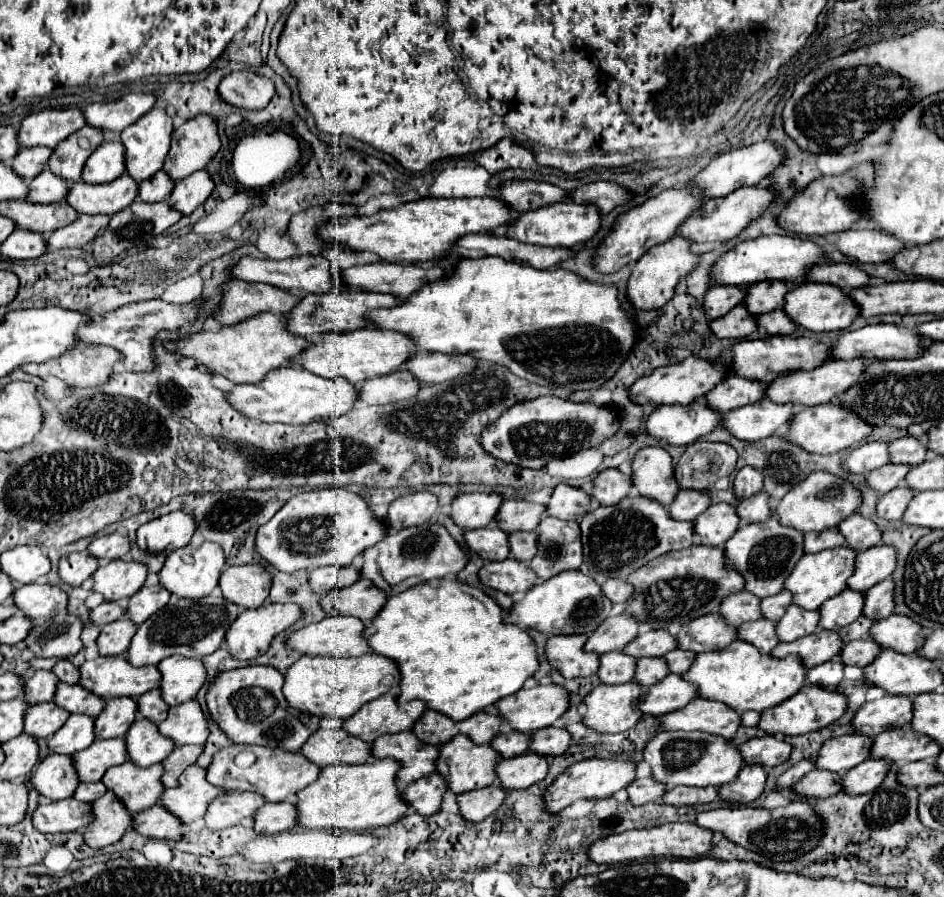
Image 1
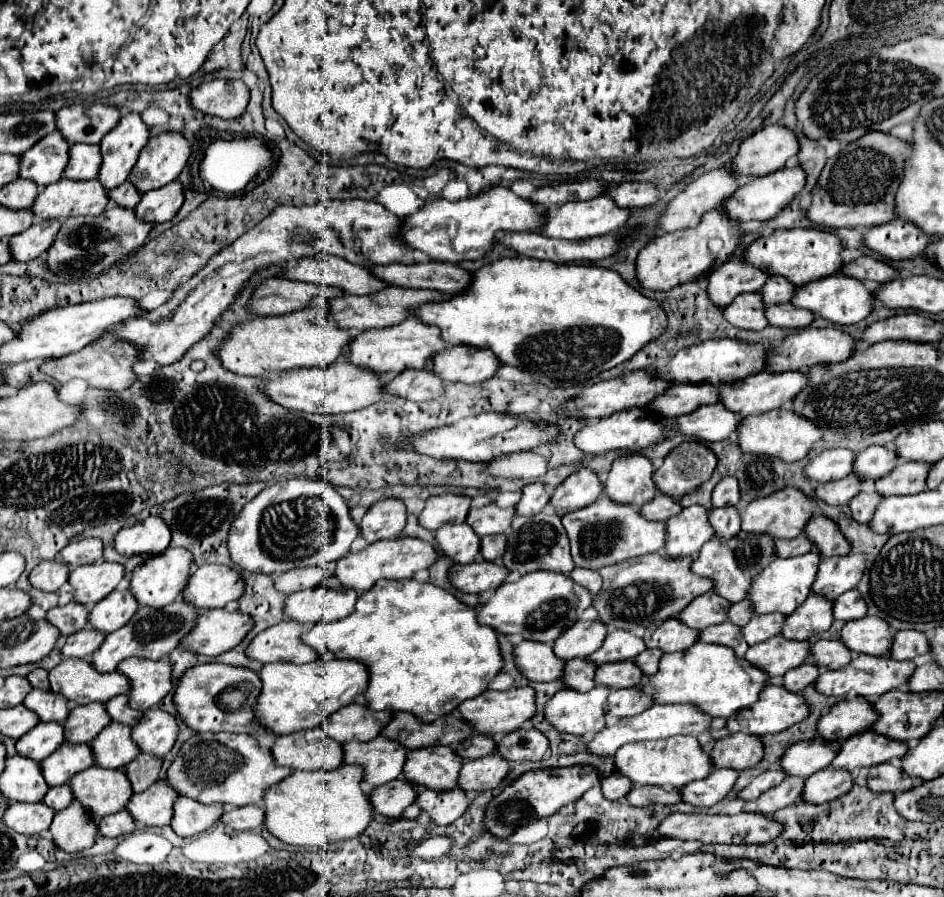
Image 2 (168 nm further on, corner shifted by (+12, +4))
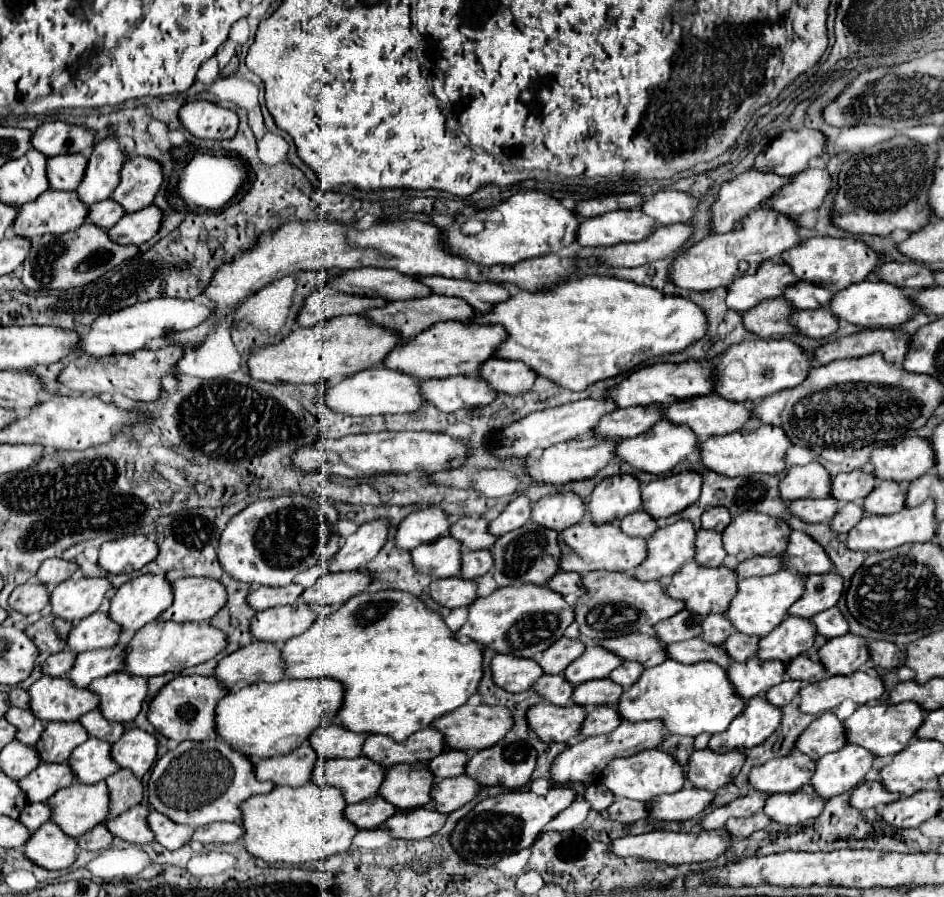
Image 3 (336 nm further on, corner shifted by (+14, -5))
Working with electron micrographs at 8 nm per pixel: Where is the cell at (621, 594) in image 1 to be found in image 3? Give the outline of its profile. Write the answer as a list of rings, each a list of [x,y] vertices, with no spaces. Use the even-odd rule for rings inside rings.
[[[557,572],[553,578],[549,578],[549,582],[545,586],[551,586],[551,590],[557,590],[561,596],[585,594],[581,574],[577,574],[577,572]]]

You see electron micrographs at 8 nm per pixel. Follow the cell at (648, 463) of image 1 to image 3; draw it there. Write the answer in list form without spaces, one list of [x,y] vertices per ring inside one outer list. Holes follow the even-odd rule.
[[[631,474],[601,480],[587,502],[587,512],[595,524],[619,522],[637,510],[641,510],[641,490],[639,480]]]

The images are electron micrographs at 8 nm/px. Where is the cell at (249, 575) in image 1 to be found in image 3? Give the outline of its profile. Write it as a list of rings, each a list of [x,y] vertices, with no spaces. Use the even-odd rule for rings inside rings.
[[[213,578],[169,580],[173,604],[161,614],[173,622],[209,622],[225,604],[225,588]]]

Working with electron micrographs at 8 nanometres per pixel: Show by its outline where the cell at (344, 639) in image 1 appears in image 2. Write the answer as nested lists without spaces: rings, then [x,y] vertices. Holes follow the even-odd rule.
[[[281,621],[275,627],[261,631],[249,645],[247,655],[261,663],[289,661],[289,663],[311,663],[315,661],[315,653],[307,649],[307,645],[299,643],[305,625],[297,621]]]

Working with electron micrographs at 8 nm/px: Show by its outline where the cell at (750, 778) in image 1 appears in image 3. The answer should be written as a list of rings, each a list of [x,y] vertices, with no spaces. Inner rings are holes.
[[[685,786],[679,792],[663,794],[649,802],[649,818],[653,820],[689,820],[703,812],[713,800],[713,792]]]

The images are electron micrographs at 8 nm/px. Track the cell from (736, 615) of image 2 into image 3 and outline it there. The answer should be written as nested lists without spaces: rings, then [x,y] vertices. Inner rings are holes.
[[[711,614],[703,620],[701,624],[703,632],[701,632],[701,640],[709,642],[709,644],[721,644],[729,634],[733,634],[733,626],[727,618],[723,618],[723,614]]]

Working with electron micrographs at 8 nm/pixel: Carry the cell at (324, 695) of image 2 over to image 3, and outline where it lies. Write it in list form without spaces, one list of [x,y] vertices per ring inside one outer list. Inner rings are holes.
[[[283,678],[275,684],[257,682],[221,698],[215,710],[215,730],[231,750],[245,754],[253,762],[255,758],[281,756],[297,750],[319,724],[331,720],[337,714],[341,700],[343,688],[335,680]]]

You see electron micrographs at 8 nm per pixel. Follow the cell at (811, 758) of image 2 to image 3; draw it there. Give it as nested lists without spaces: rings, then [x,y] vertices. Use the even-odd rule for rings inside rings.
[[[793,752],[785,758],[773,758],[767,764],[753,766],[749,772],[749,784],[753,790],[765,794],[783,794],[797,792],[813,776],[815,762],[801,754]]]

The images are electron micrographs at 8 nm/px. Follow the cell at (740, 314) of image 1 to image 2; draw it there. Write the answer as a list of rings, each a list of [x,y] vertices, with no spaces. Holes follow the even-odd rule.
[[[743,293],[741,297],[735,297],[735,301],[723,309],[723,317],[739,329],[759,331],[767,327],[765,305],[759,293]]]

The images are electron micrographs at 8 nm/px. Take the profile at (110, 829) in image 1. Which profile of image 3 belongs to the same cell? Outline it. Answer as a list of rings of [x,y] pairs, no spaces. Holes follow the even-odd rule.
[[[45,822],[37,832],[29,836],[23,848],[23,856],[45,870],[63,870],[75,862],[77,842],[63,834],[55,824]]]

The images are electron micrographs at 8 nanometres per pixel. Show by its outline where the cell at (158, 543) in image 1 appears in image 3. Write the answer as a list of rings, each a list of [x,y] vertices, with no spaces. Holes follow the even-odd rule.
[[[141,534],[105,542],[99,550],[99,566],[109,574],[129,574],[141,570],[145,564],[155,560],[159,548],[153,540]]]

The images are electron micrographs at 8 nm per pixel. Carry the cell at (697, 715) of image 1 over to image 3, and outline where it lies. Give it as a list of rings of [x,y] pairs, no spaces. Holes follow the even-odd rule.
[[[621,722],[619,728],[615,728],[609,734],[603,736],[593,736],[593,738],[583,738],[579,740],[575,746],[565,748],[551,764],[551,780],[555,784],[567,784],[567,782],[581,782],[587,784],[587,780],[591,778],[591,774],[601,772],[609,760],[619,758],[619,756],[633,756],[637,752],[649,750],[649,748],[657,748],[661,744],[661,740],[665,740],[669,734],[667,730],[661,726],[661,722]]]

